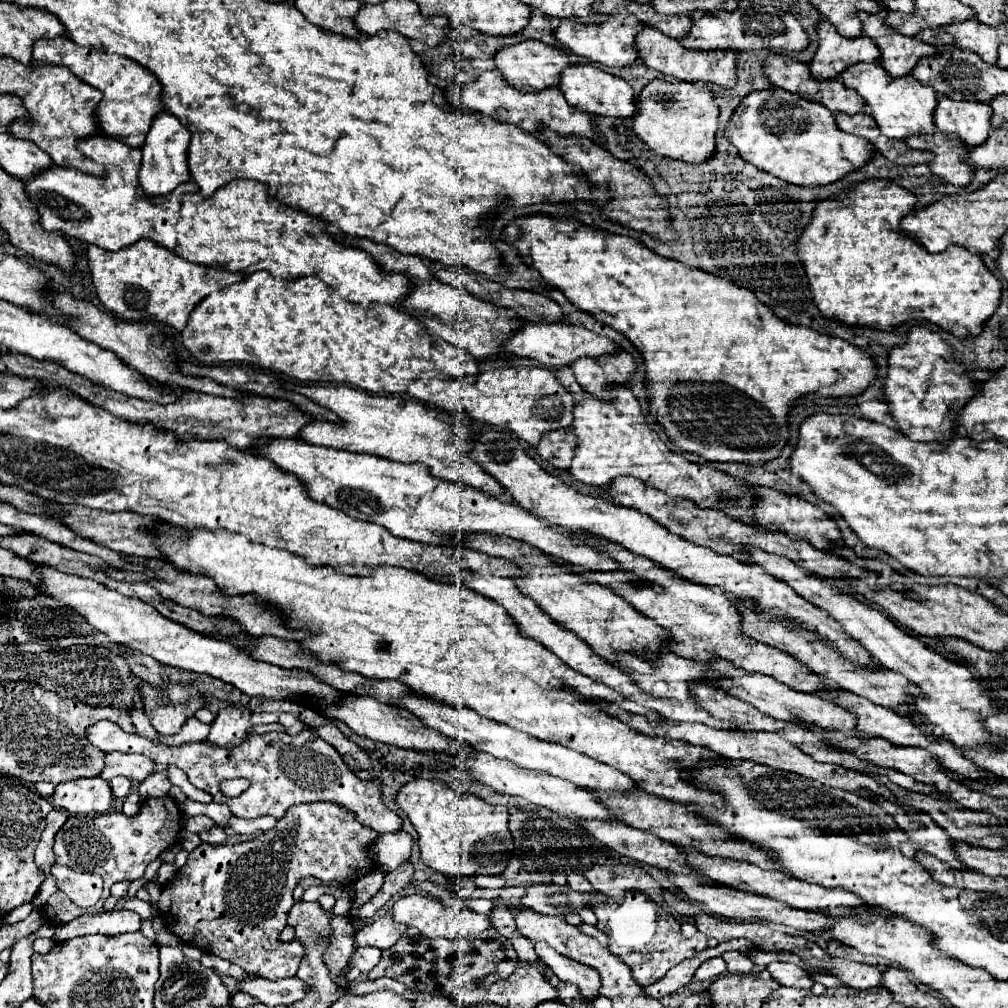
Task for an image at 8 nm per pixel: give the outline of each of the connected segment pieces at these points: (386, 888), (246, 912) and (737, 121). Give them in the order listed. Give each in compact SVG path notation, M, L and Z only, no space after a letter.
M406 861L404 865L400 865L398 869L394 869L394 871L388 871L386 873L386 881L384 881L384 885L382 885L382 889L366 903L366 905L362 905L362 909L360 909L360 917L362 919L368 919L368 917L372 917L394 893L398 893L398 891L402 891L408 883L410 883L410 879L412 879L412 863L410 861Z
M316 801L310 805L294 805L286 811L282 819L270 831L254 837L252 841L236 845L210 845L200 843L190 855L188 861L172 881L162 889L158 899L158 913L168 931L178 935L186 945L198 947L202 953L218 955L230 963L240 965L248 973L256 973L270 981L282 977L294 977L304 955L300 941L292 939L288 943L280 941L280 933L286 927L288 911L292 909L292 893L302 877L316 877L322 883L354 883L366 873L374 871L376 865L370 857L370 847L378 839L376 831L362 825L354 813L348 813L346 807L326 801Z
M778 87L744 97L730 119L726 139L738 149L744 161L800 187L840 181L848 173L864 167L874 155L872 143L864 137L840 131L834 115L824 105L806 101Z

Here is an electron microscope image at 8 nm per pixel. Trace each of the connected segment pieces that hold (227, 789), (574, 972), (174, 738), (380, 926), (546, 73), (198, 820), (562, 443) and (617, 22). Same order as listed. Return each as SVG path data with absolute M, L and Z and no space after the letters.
M228 779L228 781L222 781L222 783L220 783L220 791L222 791L226 797L238 797L238 795L242 795L248 787L250 787L250 785L248 785L246 779Z
M534 943L534 949L538 953L538 957L554 971L554 975L558 975L562 981L566 983L574 983L580 987L582 995L586 999L594 999L598 997L598 989L600 989L600 977L596 971L592 971L592 967L586 967L578 961L572 961L560 953L556 953L548 943Z
M196 717L188 719L184 723L184 727L180 729L180 733L176 735L160 735L160 743L166 743L166 745L182 745L182 743L188 743L188 741L204 741L208 737L208 725L198 721Z
M392 917L376 919L370 925L364 925L354 935L354 947L376 947L376 949L388 949L392 947L400 935L406 931L404 925L396 923Z
M532 39L522 41L518 45L504 47L502 51L496 53L494 61L498 65L498 71L506 77L506 81L520 91L542 91L548 87L558 87L562 69L572 63L564 51L560 51L552 45L546 45L542 41L532 41Z
M188 817L188 829L186 831L190 831L190 833L202 833L202 831L210 831L212 827L214 827L216 823L212 821L212 819L208 819L208 817Z
M556 431L544 435L542 443L536 447L538 455L552 463L556 469L568 469L576 449L576 435L568 431Z
M636 15L608 17L608 21L600 25L582 25L572 17L572 19L560 21L560 27L554 29L554 37L562 45L566 45L572 53L588 57L592 63L602 63L604 67L628 67L638 59L634 41L642 29L644 29L644 23Z

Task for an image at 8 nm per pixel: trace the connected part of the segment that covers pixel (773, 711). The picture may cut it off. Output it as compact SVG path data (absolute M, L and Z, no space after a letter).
M712 661L710 669L724 675L724 679L716 681L716 685L722 691L726 691L726 693L730 693L746 703L752 703L756 709L760 709L762 713L768 713L774 719L796 723L796 725L804 723L808 727L816 725L816 727L822 727L824 731L838 731L838 733L844 733L846 737L856 737L856 739L870 739L872 737L868 733L856 731L856 715L854 713L850 713L842 705L836 705L824 697L796 693L794 689L780 685L780 681L772 681L772 677L764 677L764 675L756 675L756 673L740 673L740 669L732 669L732 665L724 665L724 661Z

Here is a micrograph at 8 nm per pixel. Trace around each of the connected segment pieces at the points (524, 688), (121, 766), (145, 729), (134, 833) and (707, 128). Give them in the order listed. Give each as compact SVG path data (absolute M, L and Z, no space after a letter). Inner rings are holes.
M158 525L156 527L156 543L160 545L162 553L166 555L166 559L176 565L176 569L180 571L186 571L186 573L198 573L198 575L208 575L212 577L220 589L224 589L224 595L232 595L232 593L238 593L238 595L244 595L244 593L254 593L260 601L270 601L274 603L276 607L280 607L280 611L284 615L288 615L288 625L294 627L294 629L308 629L312 633L310 639L302 641L302 647L316 655L320 661L330 661L330 663L336 663L340 665L344 671L354 671L354 673L360 673L364 677L370 677L370 679L396 679L420 693L424 693L426 697L432 697L432 699L438 699L442 703L448 703L448 705L456 705L456 707L464 707L468 705L470 709L474 709L476 713L480 713L482 717L486 719L492 719L492 721L498 721L498 723L504 723L504 725L510 725L512 729L518 729L530 737L536 737L540 741L548 741L548 743L558 743L558 745L564 745L568 749L576 749L596 761L602 761L606 765L612 765L614 769L620 769L622 773L628 773L628 777L632 777L636 781L636 785L640 785L640 789L656 795L656 797L662 797L662 799L668 799L668 801L676 801L676 803L696 803L700 807L722 807L724 805L724 797L720 793L714 793L714 791L706 791L706 789L700 789L696 787L694 783L688 781L688 775L692 769L698 769L700 761L706 761L706 759L722 759L720 755L716 755L712 749L708 747L696 747L688 741L674 741L674 739L666 739L666 737L650 737L650 735L644 735L640 731L636 731L634 727L622 723L620 719L608 715L604 709L596 707L596 705L586 705L588 701L610 701L610 703L618 703L620 709L626 709L628 713L638 713L638 715L644 715L650 723L656 723L658 721L658 713L654 709L648 709L644 705L638 705L634 701L628 701L626 697L622 697L618 691L606 687L604 683L600 681L592 681L590 677L582 675L582 673L576 673L574 669L570 669L568 665L564 665L564 661L560 661L552 651L548 651L542 643L534 641L534 639L528 639L520 633L518 629L518 623L506 613L506 609L502 605L498 605L496 601L460 585L460 583L438 583L438 581L432 581L420 573L414 573L414 571L408 571L408 569L402 569L402 567L380 567L380 569L374 569L374 575L372 577L350 577L350 575L342 575L342 573L336 573L334 569L328 569L328 567L310 567L302 557L296 557L284 549L268 549L266 545L254 545L250 543L246 537L240 537L240 535L232 535L232 533L224 533L224 531L216 531L216 533L208 533L206 529L184 529L184 527L176 527L176 525ZM564 689L574 689L574 695L570 695L568 699L556 699L552 695L552 691L564 691Z
M106 753L106 767L100 773L104 781L110 781L116 775L128 777L130 781L142 783L156 771L156 763L142 755L128 755L128 753Z
M132 707L128 713L130 713L130 717L132 717L132 721L134 721L134 727L136 727L136 731L138 731L140 735L144 735L144 737L148 737L148 739L152 739L152 741L158 741L158 733L156 733L156 729L150 725L150 719L146 717L146 713L144 713L142 707Z
M172 797L144 799L138 815L134 817L126 817L124 813L118 813L118 811L102 813L94 817L80 817L80 815L68 817L64 827L56 835L56 843L54 843L56 863L68 865L74 871L98 873L104 879L104 893L94 907L82 909L82 907L76 907L64 893L58 891L48 899L44 907L46 919L52 925L62 925L84 913L102 911L102 905L106 897L110 895L110 887L116 881L142 879L146 865L152 859L156 859L164 849L170 849L172 845L176 845L178 833L180 833L180 809Z
M654 79L648 83L638 97L638 113L632 117L632 131L656 153L680 159L686 163L702 163L716 153L716 129L718 129L720 109L714 101L714 95L706 83L670 83L662 79Z

